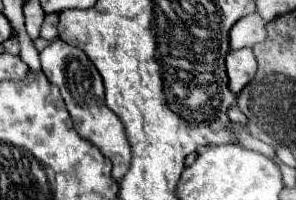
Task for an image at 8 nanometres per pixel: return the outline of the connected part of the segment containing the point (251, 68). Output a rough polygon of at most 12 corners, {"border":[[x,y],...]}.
{"border":[[252,48],[226,56],[230,88],[238,94],[256,72]]}

